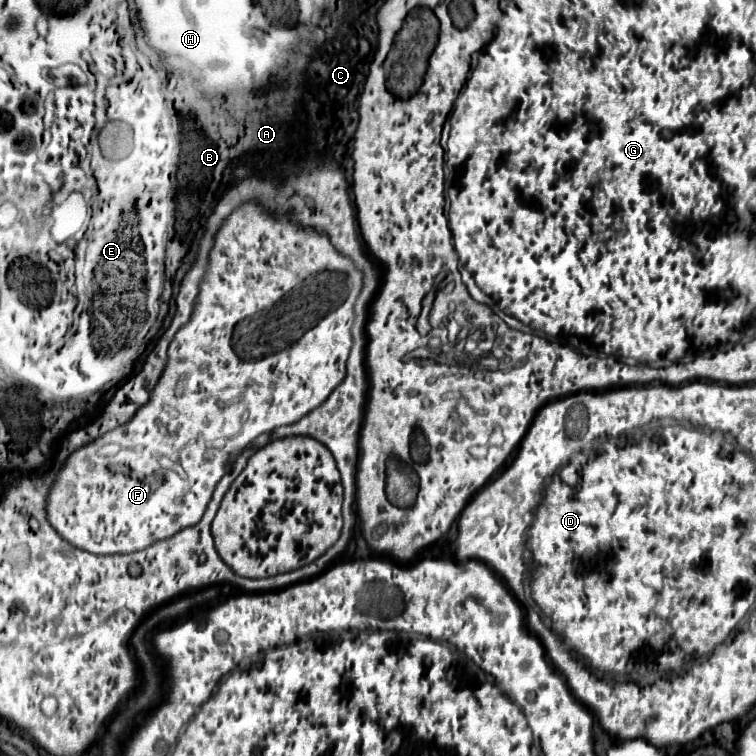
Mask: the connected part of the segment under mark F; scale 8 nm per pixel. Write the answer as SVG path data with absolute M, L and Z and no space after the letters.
M246 203L246 205L238 207L224 221L222 229L216 235L216 243L212 247L210 261L208 261L208 273L200 285L200 295L194 303L192 319L188 321L188 325L184 325L176 333L174 341L170 343L168 365L166 365L166 369L160 377L160 383L156 385L148 405L144 405L144 409L140 409L136 413L136 417L132 417L132 421L128 421L128 425L122 425L120 429L112 429L112 433L106 433L104 437L98 437L96 441L92 441L92 445L72 453L72 457L60 469L56 481L50 489L50 497L48 497L48 519L50 519L52 527L74 547L80 547L94 555L114 555L114 553L140 551L160 539L170 537L172 533L200 521L216 483L222 479L222 475L226 475L232 469L232 463L236 461L240 451L252 439L256 439L260 433L274 431L276 427L296 423L310 409L318 407L328 397L328 393L332 393L332 389L344 379L346 359L348 359L348 353L352 347L352 337L350 337L350 327L354 321L352 305L360 293L360 285L362 285L362 273L358 269L354 269L354 265L352 265L352 261L348 261L348 257L340 257L340 253L336 253L336 249L332 249L332 243L328 241L328 237L314 233L310 229L304 229L304 227L292 225L282 217L272 219L256 203Z

